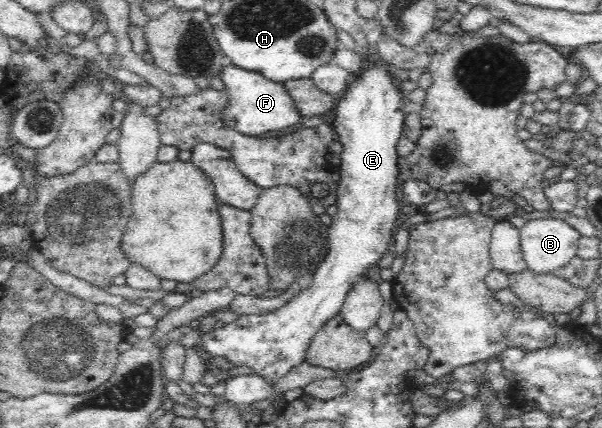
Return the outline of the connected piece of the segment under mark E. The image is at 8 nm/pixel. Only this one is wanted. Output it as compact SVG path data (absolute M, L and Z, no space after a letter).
M365 61L366 66L364 67L364 72L355 78L353 82L351 82L346 89L346 92L343 94L343 97L337 101L335 105L335 121L334 121L334 131L335 135L337 135L337 141L343 145L343 151L341 153L341 183L339 183L336 205L338 214L333 218L333 222L331 223L330 228L328 229L328 237L329 237L329 248L327 256L324 259L324 262L320 264L320 266L316 269L314 274L313 283L307 287L307 289L303 289L300 291L289 303L286 303L283 307L276 309L272 313L267 313L267 315L247 315L247 317L239 317L237 321L231 324L225 325L225 328L215 328L215 331L209 335L201 335L201 342L198 346L203 347L203 349L207 350L208 357L212 355L219 355L219 357L225 357L229 363L233 366L237 367L249 367L253 374L260 375L267 383L272 384L273 386L276 383L279 383L283 376L286 376L291 369L297 367L300 363L306 361L306 355L313 342L313 339L317 337L317 333L325 327L325 323L327 321L331 321L333 317L340 315L342 305L345 303L346 295L348 291L354 286L354 283L359 281L366 273L366 270L372 266L375 266L378 261L380 261L389 251L391 244L393 243L393 227L395 227L395 222L397 221L397 215L399 215L399 201L397 201L396 197L396 187L401 181L398 179L398 159L399 156L396 152L397 142L399 138L402 136L402 129L405 123L405 111L403 108L406 105L406 99L403 92L398 87L398 83L392 78L389 74L389 70L391 68L387 67L385 63L368 63Z

